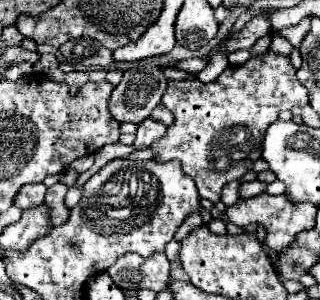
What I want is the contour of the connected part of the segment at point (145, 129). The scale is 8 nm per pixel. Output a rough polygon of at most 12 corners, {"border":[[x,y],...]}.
{"border":[[154,119],[138,125],[136,149],[150,147],[166,131],[166,125]]}

